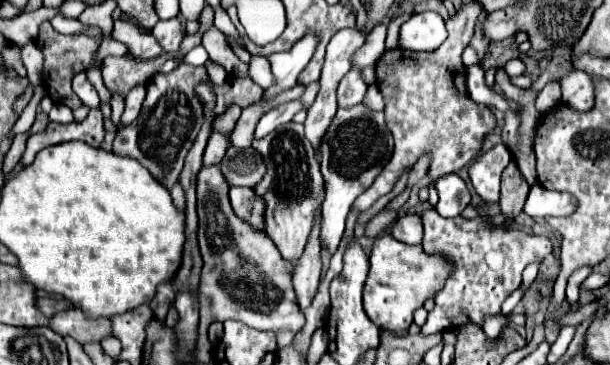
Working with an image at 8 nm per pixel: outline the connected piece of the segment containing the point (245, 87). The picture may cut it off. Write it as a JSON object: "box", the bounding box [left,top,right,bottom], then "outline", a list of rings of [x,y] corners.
{"box":[212,75,264,115],"outline":[[[228,75],[224,85],[212,85],[212,91],[216,95],[216,105],[214,105],[216,115],[224,113],[230,103],[240,105],[242,109],[250,107],[256,101],[260,101],[264,93],[264,89],[256,85],[250,77],[236,77],[236,75]]]}

